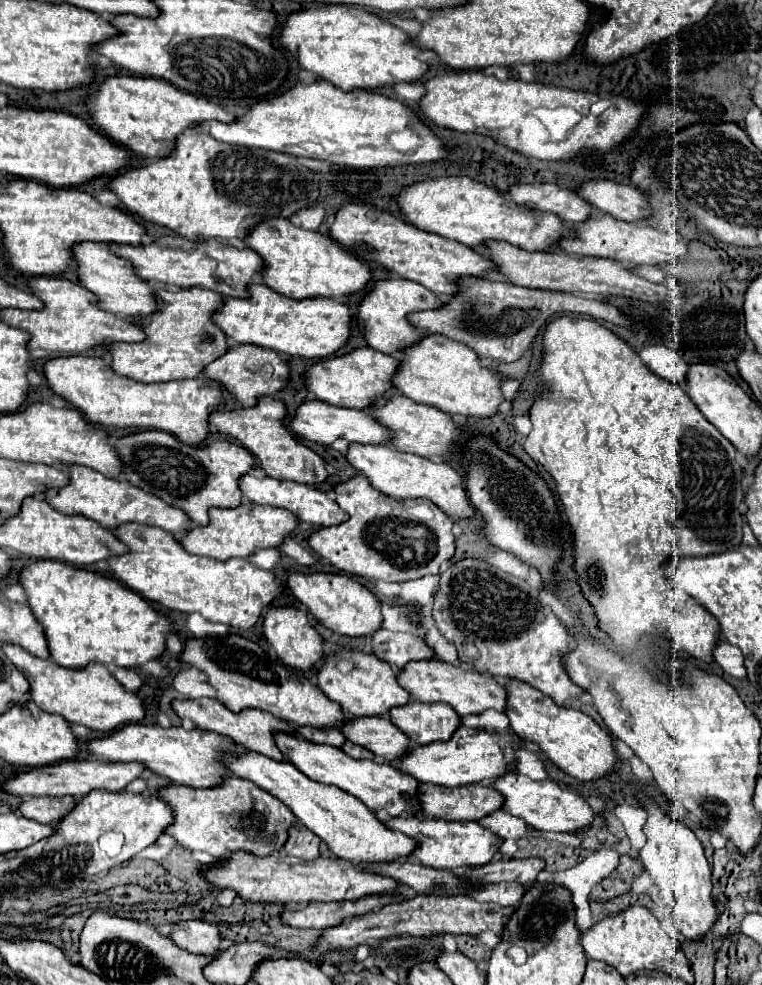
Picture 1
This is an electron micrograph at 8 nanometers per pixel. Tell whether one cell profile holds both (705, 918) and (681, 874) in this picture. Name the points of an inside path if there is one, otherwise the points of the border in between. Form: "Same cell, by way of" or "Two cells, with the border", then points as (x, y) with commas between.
Same cell, by way of (683, 906)

